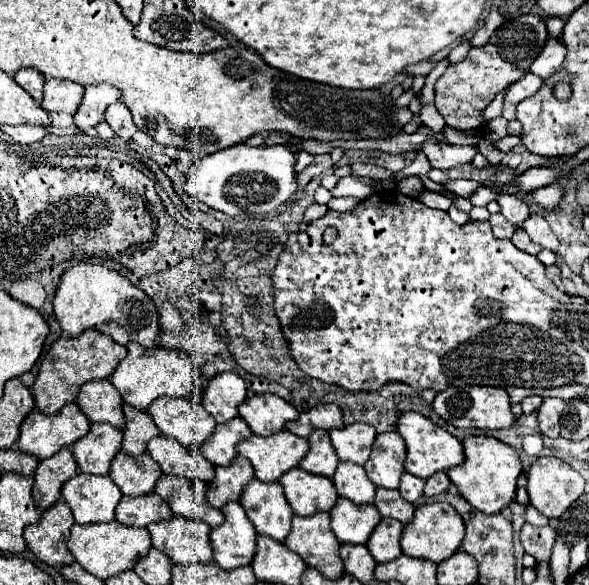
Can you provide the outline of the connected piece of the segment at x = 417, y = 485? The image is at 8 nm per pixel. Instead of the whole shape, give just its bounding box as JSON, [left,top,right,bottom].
[399,473,425,503]

